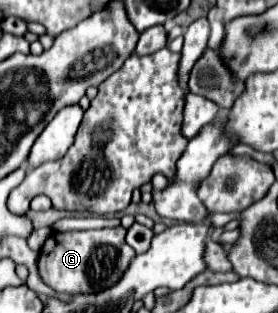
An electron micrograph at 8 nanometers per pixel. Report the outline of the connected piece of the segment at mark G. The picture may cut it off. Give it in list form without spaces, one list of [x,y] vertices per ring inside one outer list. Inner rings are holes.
[[[102,228],[84,232],[52,232],[38,258],[38,274],[54,292],[100,292],[116,284],[136,252],[126,244],[126,228]]]

